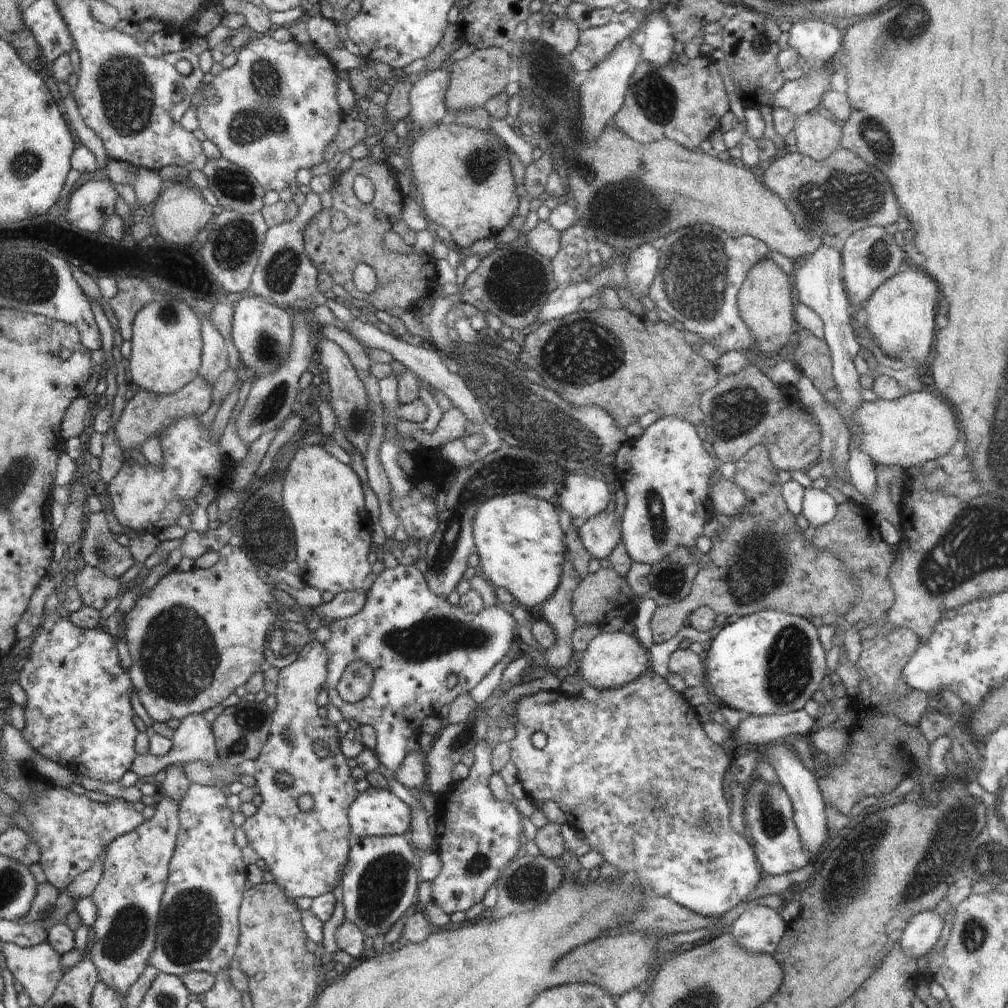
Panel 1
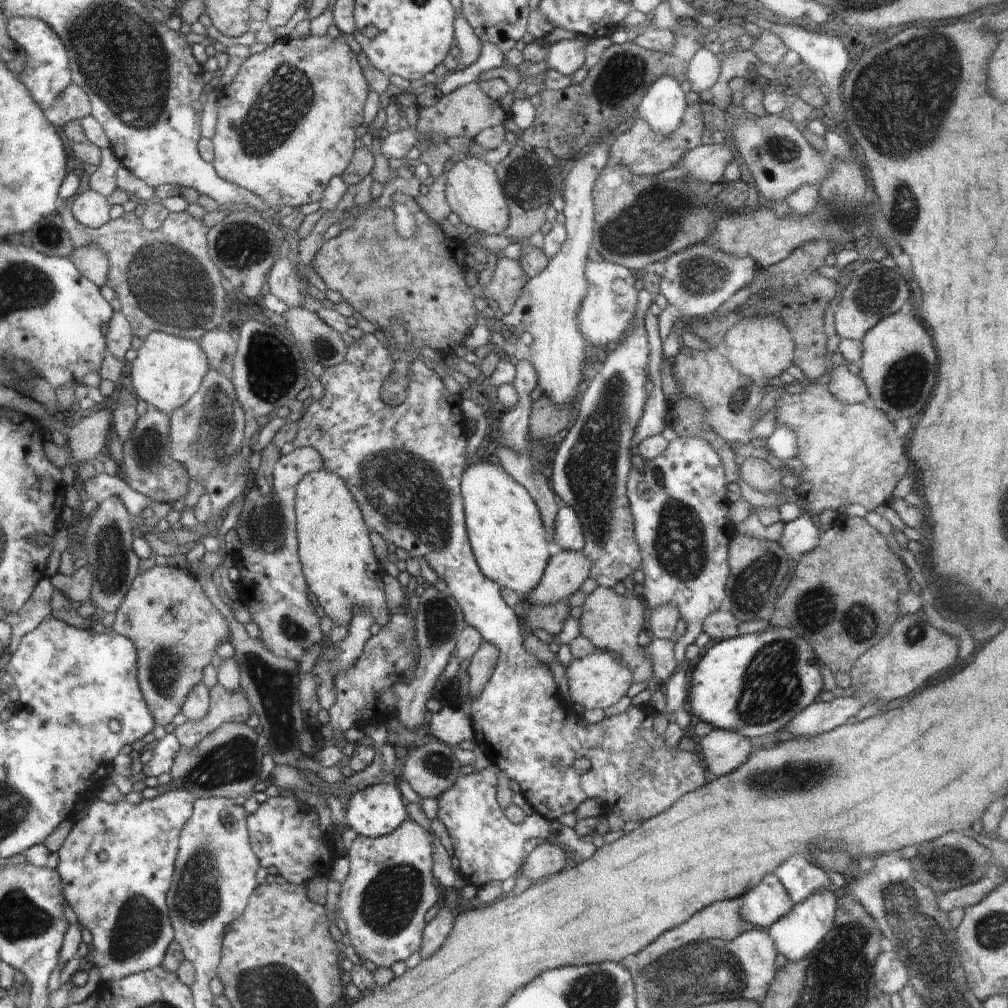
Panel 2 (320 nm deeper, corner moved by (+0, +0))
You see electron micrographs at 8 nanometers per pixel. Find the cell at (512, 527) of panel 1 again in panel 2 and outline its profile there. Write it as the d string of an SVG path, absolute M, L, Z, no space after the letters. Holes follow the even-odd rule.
M478 459L464 470L462 496L468 538L481 571L490 580L520 594L521 598L526 597L544 578L553 553L536 501L500 463L490 464Z

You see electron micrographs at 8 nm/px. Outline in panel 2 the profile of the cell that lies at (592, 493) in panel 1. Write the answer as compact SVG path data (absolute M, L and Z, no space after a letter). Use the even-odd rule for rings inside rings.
M560 503L554 520L553 536L551 538L552 550L562 549L577 553L584 552L585 535L581 521L577 517L577 513L573 511L573 508Z

